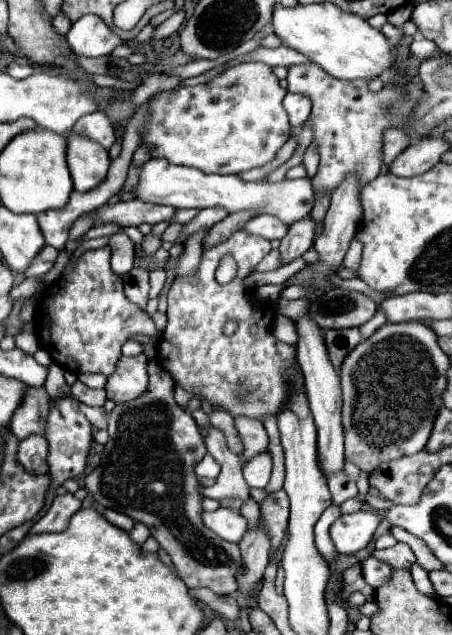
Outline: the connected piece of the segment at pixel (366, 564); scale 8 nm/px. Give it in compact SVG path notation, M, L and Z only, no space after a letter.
M367 557L365 561L361 561L361 573L363 573L363 579L365 579L373 589L379 589L379 587L389 579L391 567L383 565L383 563L377 561L375 557Z

